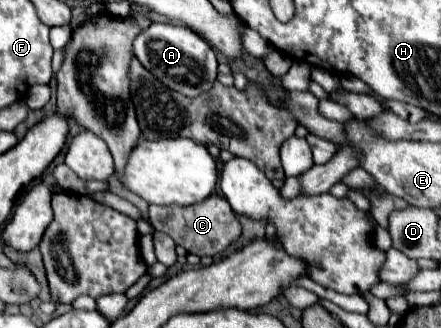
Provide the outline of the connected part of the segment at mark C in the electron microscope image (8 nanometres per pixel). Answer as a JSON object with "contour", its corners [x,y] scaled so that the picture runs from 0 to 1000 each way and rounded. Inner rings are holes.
{"contour":[[[481,595],[458,619],[426,625],[426,631],[367,631],[367,625],[340,625],[340,680],[354,704],[372,704],[395,729],[399,747],[413,747],[426,771],[440,771],[449,784],[463,777],[494,777],[508,771],[531,735],[540,735],[549,710],[549,686],[517,625],[512,607]]]}

